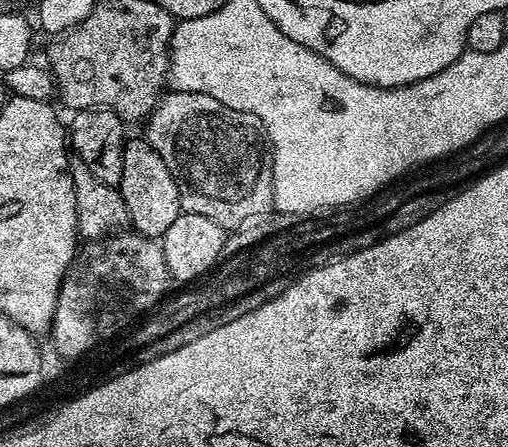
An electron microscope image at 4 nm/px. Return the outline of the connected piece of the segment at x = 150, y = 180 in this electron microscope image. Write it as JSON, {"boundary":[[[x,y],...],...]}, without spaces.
{"boundary":[[[143,137],[129,138],[125,142],[122,153],[122,177],[118,186],[122,193],[122,201],[126,201],[126,213],[131,230],[137,235],[159,240],[182,213],[178,185],[170,169],[166,169],[166,161],[158,157],[156,150]]]}

